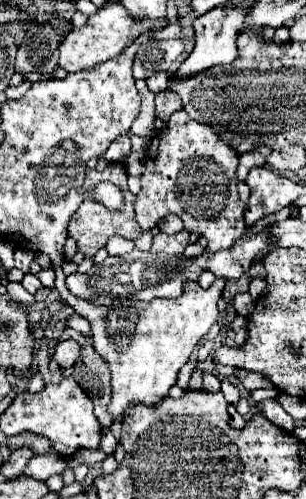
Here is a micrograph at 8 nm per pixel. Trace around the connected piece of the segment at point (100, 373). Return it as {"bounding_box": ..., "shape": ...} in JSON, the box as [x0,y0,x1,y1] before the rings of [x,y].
{"bounding_box":[71,345,111,429],"shape":[[[91,345],[81,347],[79,359],[73,365],[73,375],[71,375],[79,387],[91,397],[95,405],[95,415],[101,423],[103,429],[111,427],[111,417],[107,415],[107,405],[111,399],[111,385],[109,385],[109,367],[105,365],[105,359],[95,353]]]}

